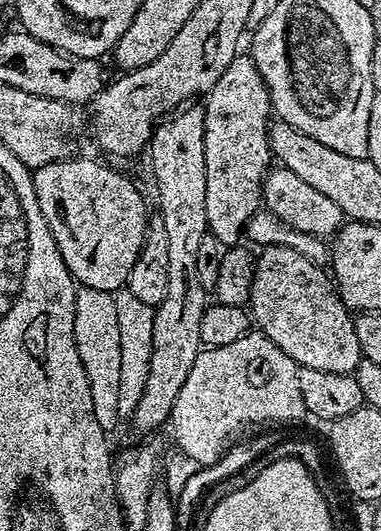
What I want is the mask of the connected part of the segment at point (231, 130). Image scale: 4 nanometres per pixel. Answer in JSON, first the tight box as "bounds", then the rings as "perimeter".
{"bounds":[203,56,270,248],"perimeter":[[[237,56],[229,67],[222,72],[222,76],[218,77],[218,82],[208,90],[203,102],[206,224],[208,225],[208,234],[211,237],[216,237],[221,242],[221,247],[232,248],[239,243],[236,241],[242,238],[249,220],[255,216],[262,206],[262,181],[270,166],[268,90],[265,89],[264,81],[256,66],[252,63],[251,57]]]}

